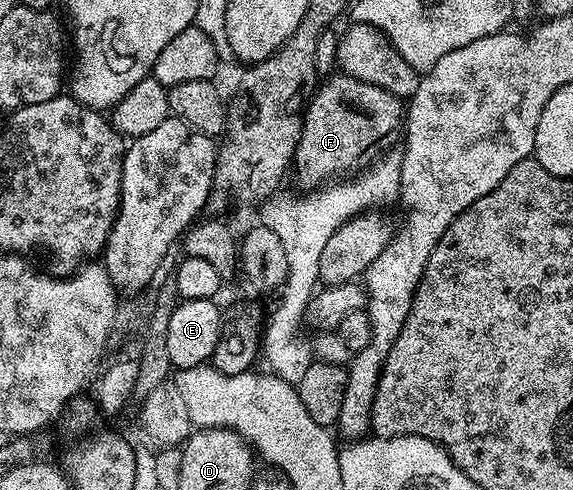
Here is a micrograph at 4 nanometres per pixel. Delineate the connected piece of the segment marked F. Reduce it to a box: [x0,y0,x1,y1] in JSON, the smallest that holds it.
[294,73,406,189]

